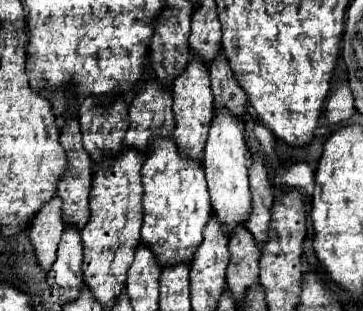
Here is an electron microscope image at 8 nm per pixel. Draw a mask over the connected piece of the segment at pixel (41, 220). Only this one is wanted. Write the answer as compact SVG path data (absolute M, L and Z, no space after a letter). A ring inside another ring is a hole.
M54 196L40 212L34 216L30 226L30 242L36 252L38 264L48 272L56 260L56 250L60 244L60 236L64 230L64 222L60 218L62 200Z

